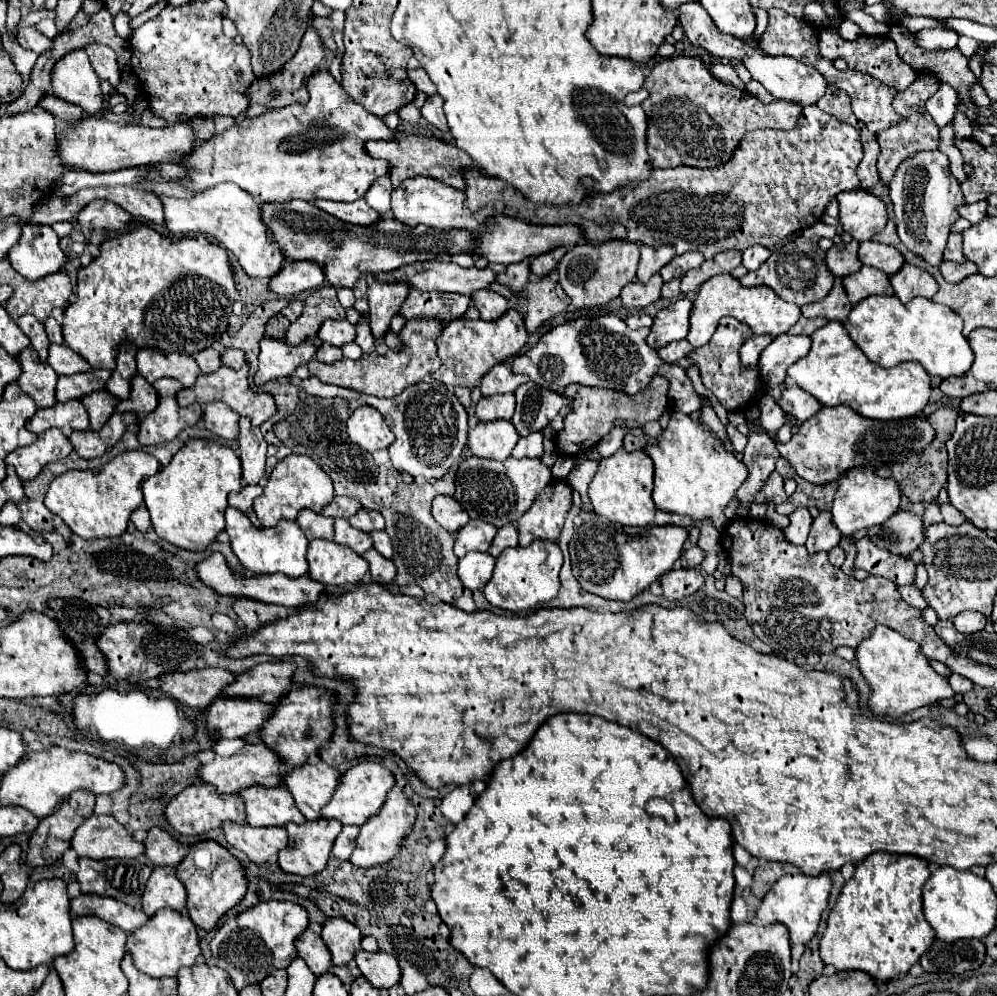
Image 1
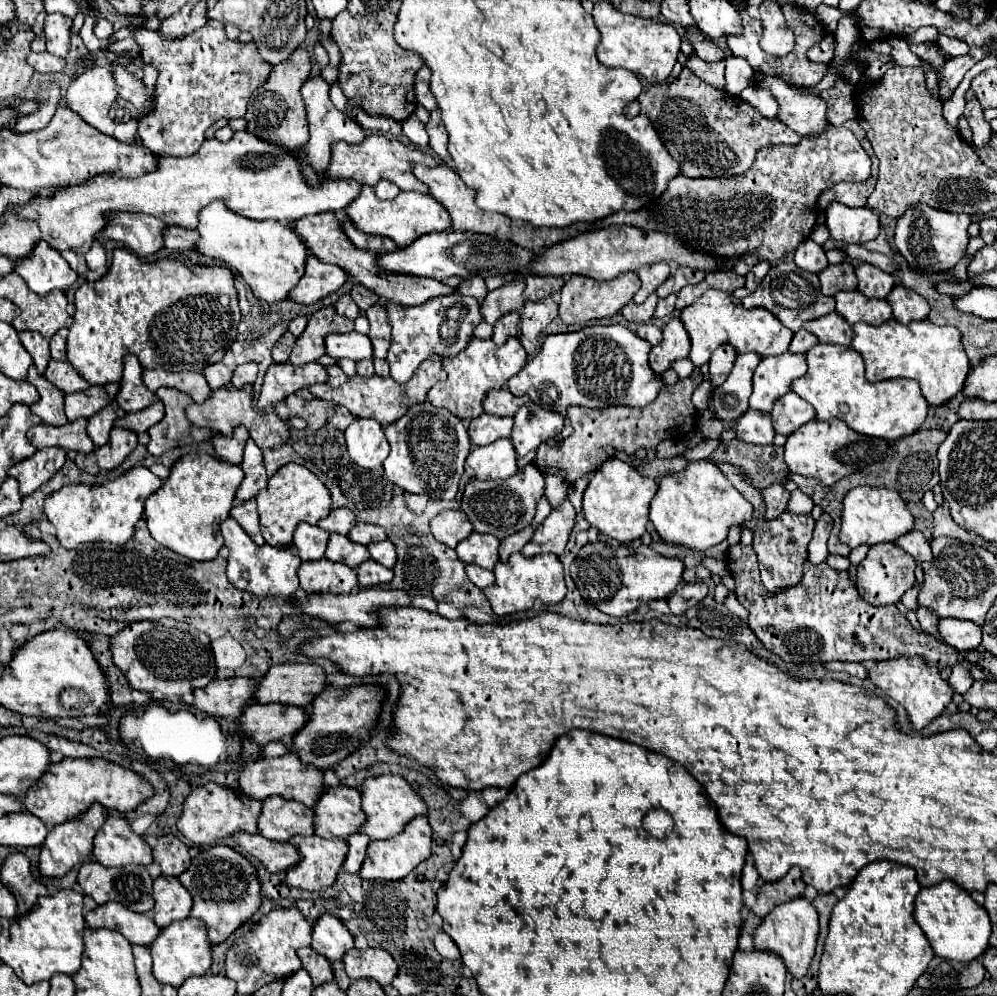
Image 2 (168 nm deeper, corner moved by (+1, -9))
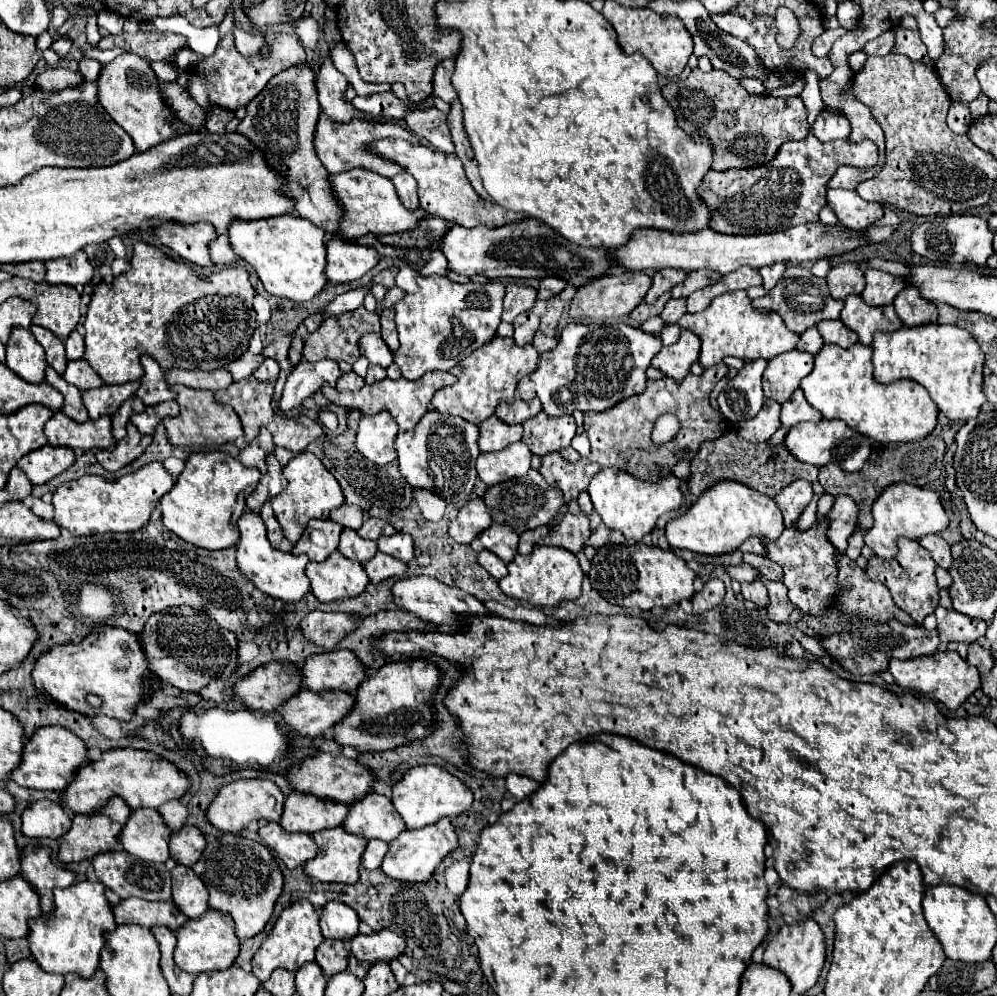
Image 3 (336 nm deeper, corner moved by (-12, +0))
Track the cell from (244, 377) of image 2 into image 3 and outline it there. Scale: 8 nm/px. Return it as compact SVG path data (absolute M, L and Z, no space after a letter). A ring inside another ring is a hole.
M266 359L262 363L262 367L258 367L258 371L254 371L254 377L258 381L274 381L278 377L278 363L274 359Z

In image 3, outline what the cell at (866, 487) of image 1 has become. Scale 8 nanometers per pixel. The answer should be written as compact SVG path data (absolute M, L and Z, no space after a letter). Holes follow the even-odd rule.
M892 483L886 487L886 491L882 491L872 505L872 517L874 525L866 531L864 543L874 551L874 555L884 559L892 559L896 555L898 537L920 539L928 533L940 533L948 525L948 515L940 503L940 497L934 491L926 491L910 483Z

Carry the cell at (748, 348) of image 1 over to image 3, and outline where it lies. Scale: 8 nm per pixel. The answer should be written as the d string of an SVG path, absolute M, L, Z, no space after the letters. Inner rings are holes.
M754 359L754 363L746 363L720 391L718 407L728 421L740 423L752 419L762 409L762 373L766 363L766 359Z

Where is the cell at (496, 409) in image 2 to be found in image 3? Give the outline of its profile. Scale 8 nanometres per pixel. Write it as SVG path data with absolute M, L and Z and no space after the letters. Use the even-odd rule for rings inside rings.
M514 399L514 403L500 403L496 407L496 415L506 423L524 423L526 419L534 417L538 411L542 411L538 399L532 399L530 403Z

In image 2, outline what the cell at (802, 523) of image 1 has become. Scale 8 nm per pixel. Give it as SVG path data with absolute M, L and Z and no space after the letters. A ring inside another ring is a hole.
M751 494L751 504L755 506L753 520L748 520L743 524L753 532L753 550L759 560L759 570L761 570L761 582L769 594L773 594L779 588L789 588L801 582L803 578L803 564L807 562L807 544L813 538L813 526L815 520L811 514L791 514L785 512L774 520L761 520L761 514L757 516L757 494Z

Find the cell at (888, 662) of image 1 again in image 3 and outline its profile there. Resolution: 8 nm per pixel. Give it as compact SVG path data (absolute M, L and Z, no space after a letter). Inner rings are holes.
M936 651L936 655L924 655L924 657L908 659L908 661L892 659L888 665L888 671L892 673L894 681L900 687L920 691L928 695L930 699L944 703L950 711L958 709L980 687L978 669L968 665L958 653L952 653L952 651Z

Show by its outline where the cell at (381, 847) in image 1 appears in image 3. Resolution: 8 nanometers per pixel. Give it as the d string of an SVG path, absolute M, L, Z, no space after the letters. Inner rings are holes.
M440 819L438 823L426 825L416 831L402 831L402 835L398 835L398 839L394 839L394 843L390 843L390 849L388 849L386 859L382 861L380 869L388 877L398 879L398 881L406 881L406 883L426 881L432 877L438 863L456 847L458 847L458 839L456 839L450 819Z

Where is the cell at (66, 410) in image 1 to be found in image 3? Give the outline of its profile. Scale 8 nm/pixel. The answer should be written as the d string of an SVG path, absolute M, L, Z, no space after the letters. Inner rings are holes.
M58 411L48 419L44 433L48 437L48 445L54 445L54 447L64 445L72 449L98 451L98 449L114 449L116 445L110 433L110 417L106 415L102 415L102 419L76 423Z

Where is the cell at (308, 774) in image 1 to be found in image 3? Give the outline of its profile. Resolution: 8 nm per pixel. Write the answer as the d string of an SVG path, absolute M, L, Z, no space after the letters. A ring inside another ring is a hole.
M374 791L348 805L348 815L342 827L348 833L362 835L364 839L382 839L386 843L406 829L390 799Z

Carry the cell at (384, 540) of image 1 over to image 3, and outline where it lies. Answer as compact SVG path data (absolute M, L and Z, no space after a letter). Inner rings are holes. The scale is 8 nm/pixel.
M394 533L390 537L378 539L378 551L408 563L414 557L414 541L408 533Z

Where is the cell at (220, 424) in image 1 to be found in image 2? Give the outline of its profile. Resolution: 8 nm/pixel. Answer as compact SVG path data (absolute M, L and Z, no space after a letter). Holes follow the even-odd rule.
M235 428L233 438L215 434L213 436L213 446L215 446L215 452L221 460L239 466L241 460L243 460L243 448L245 448L247 440L249 440L249 432L245 428Z

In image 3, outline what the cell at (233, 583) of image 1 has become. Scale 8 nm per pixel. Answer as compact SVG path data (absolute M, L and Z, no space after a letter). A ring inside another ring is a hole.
M408 577L408 579L396 581L392 585L392 603L404 611L416 615L418 619L422 619L430 631L440 629L440 627L450 627L450 631L452 631L462 625L462 619L466 615L488 615L486 607L476 597L472 597L470 593L466 593L462 589L448 587L432 577Z

